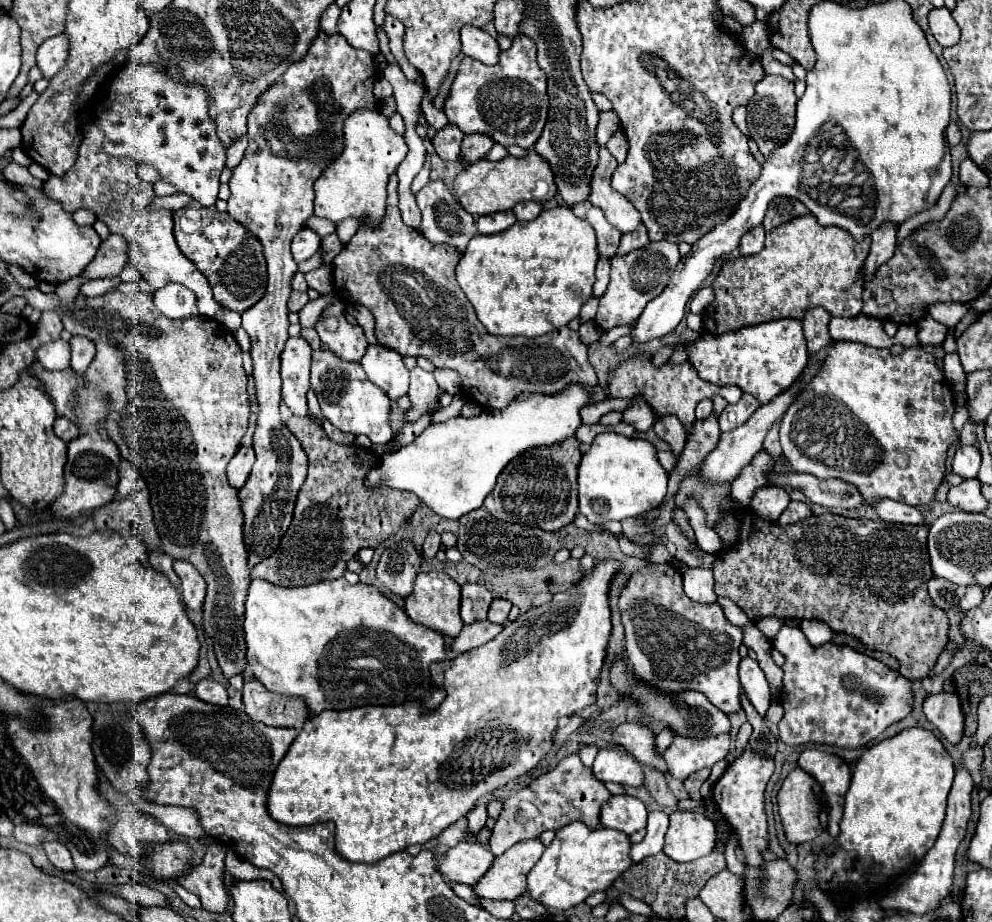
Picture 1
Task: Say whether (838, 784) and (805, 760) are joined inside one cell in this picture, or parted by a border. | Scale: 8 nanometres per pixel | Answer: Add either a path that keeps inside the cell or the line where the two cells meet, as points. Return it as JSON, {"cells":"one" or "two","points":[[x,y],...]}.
{"cells":"one","points":[[838,782],[823,758]]}

